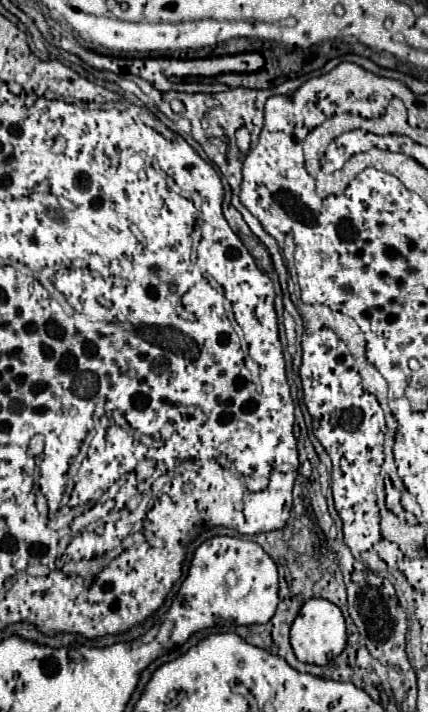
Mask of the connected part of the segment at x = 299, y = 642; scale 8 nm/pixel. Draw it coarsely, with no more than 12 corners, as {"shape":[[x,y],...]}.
{"shape":[[308,600],[290,630],[300,662],[326,666],[346,648],[338,606]]}

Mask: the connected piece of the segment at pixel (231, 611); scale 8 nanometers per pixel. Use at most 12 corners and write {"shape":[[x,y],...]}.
{"shape":[[210,538],[170,612],[184,644],[218,618],[266,624],[276,564],[256,542]]}

